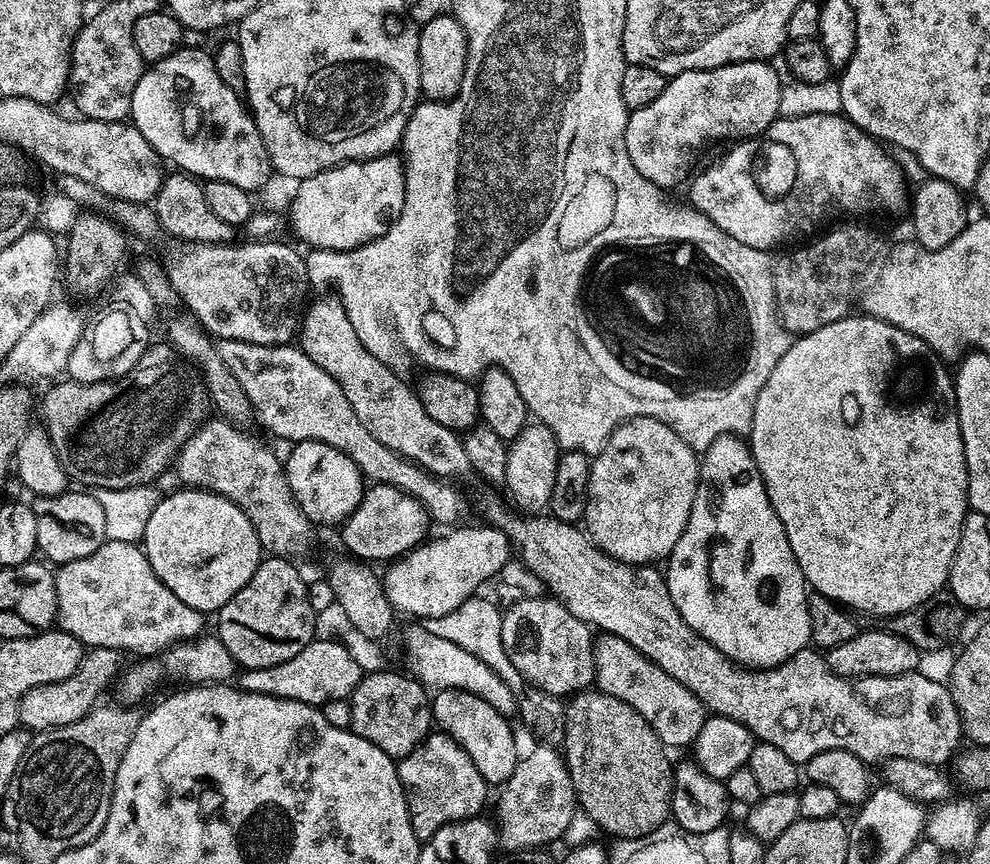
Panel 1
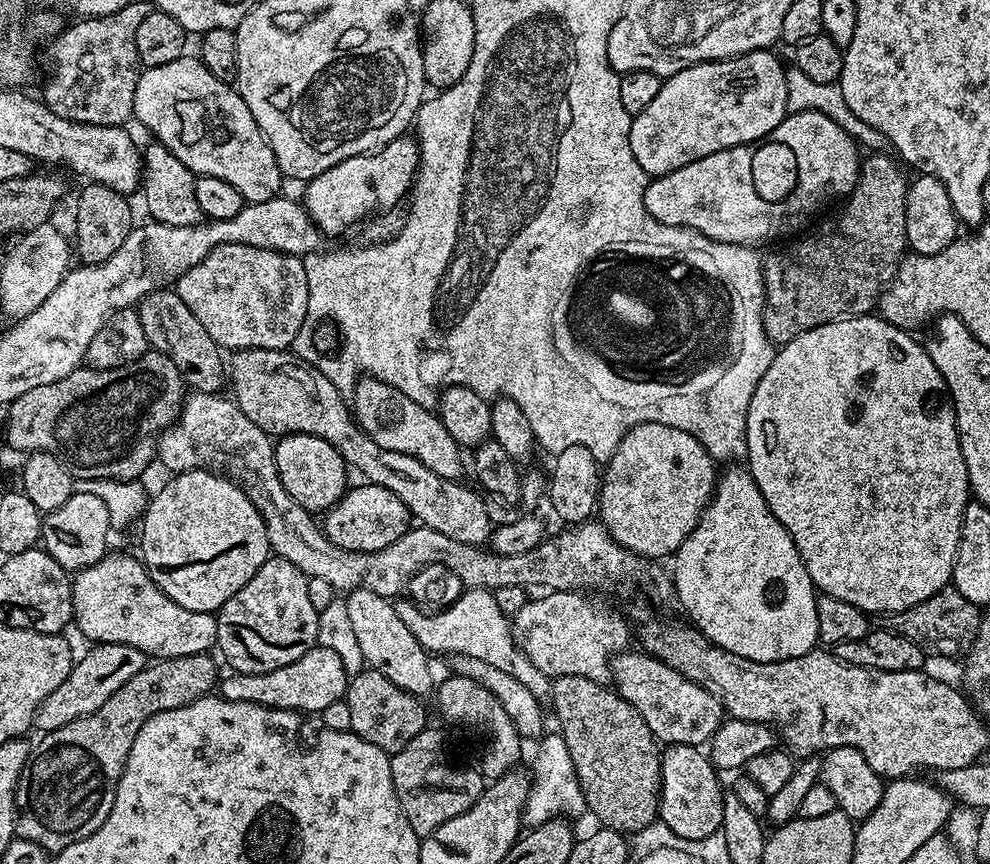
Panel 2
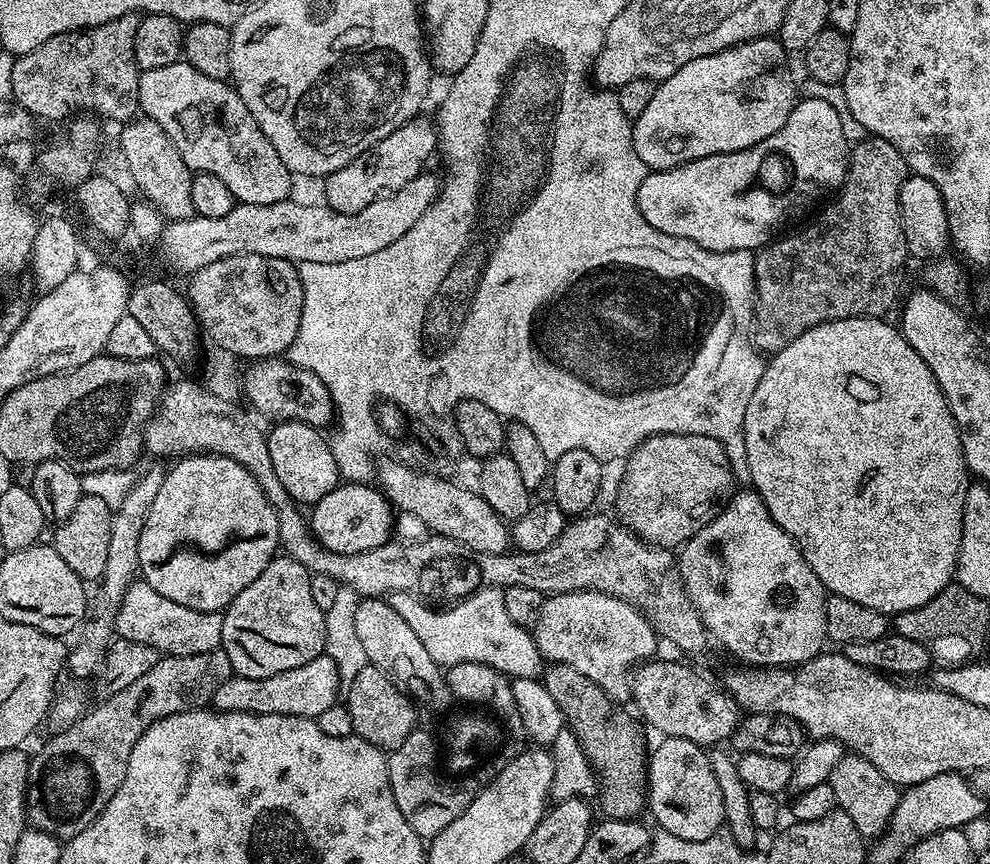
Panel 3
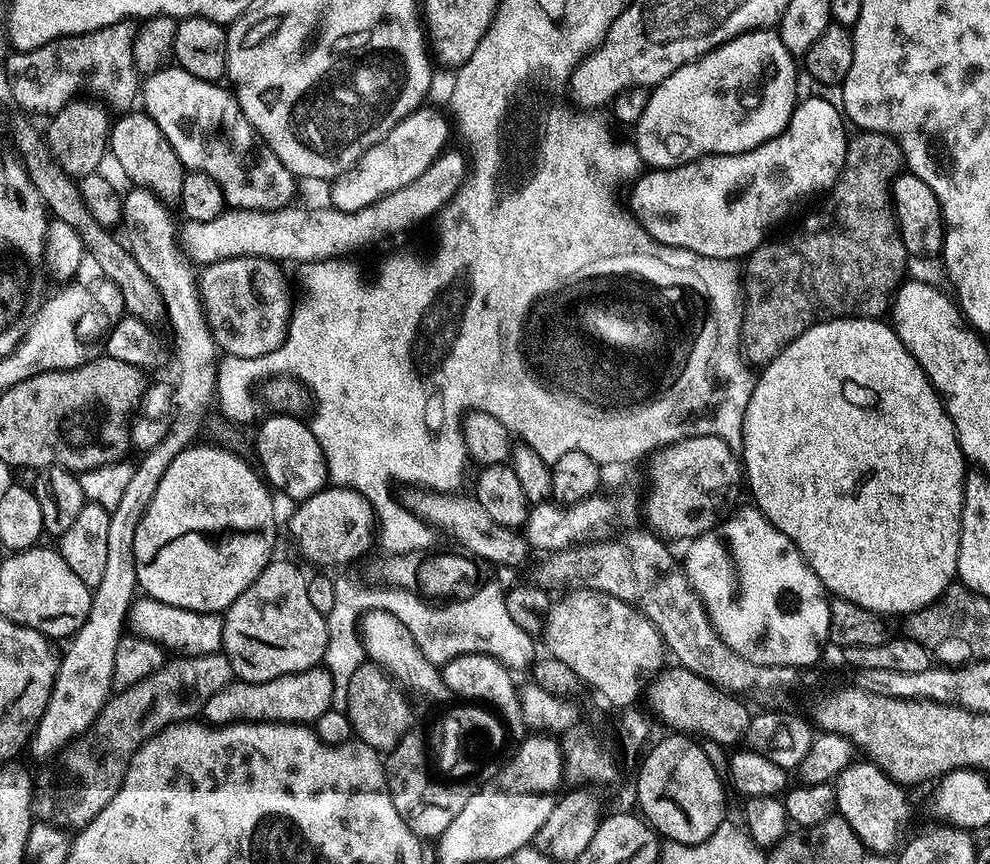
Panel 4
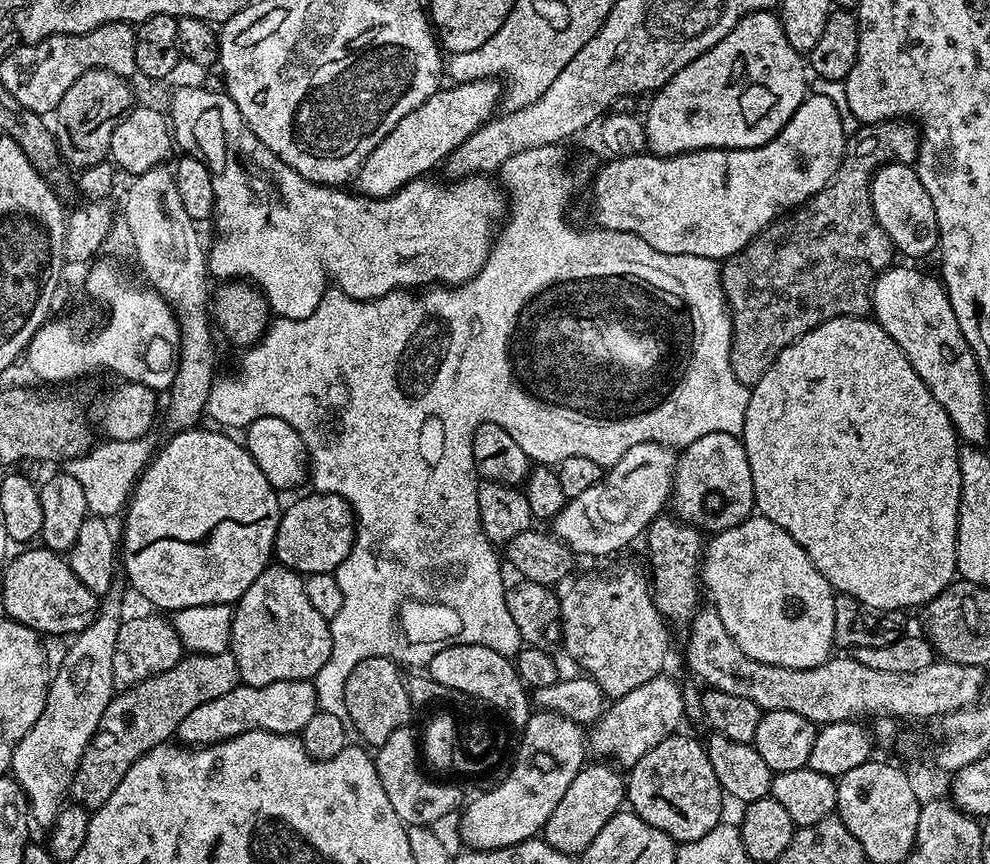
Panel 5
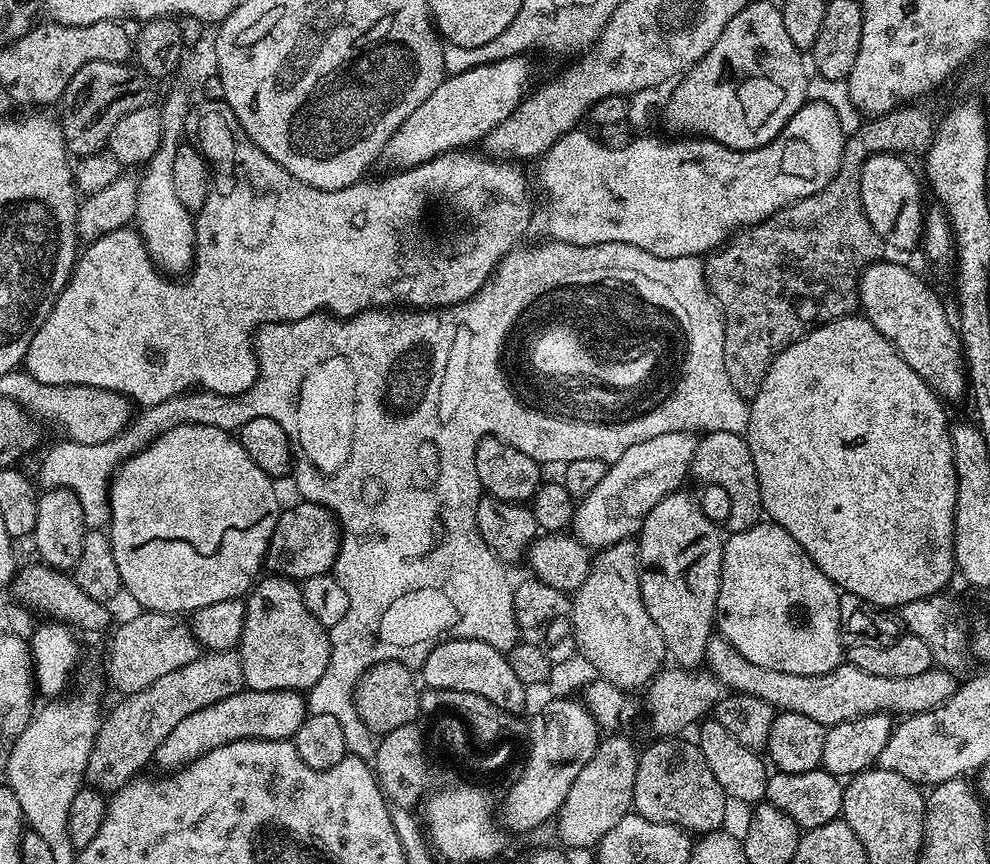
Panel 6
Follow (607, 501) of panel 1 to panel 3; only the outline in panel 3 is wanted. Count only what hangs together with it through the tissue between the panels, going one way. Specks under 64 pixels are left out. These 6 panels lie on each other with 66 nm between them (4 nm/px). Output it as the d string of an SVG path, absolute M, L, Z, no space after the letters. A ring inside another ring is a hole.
M686 434L650 436L632 451L624 466L620 501L616 504L617 510L620 511L619 523L647 544L657 544L659 548L679 549L691 536L698 534L698 530L706 527L734 495L732 463L728 461L728 455L724 453L722 445L714 438Z

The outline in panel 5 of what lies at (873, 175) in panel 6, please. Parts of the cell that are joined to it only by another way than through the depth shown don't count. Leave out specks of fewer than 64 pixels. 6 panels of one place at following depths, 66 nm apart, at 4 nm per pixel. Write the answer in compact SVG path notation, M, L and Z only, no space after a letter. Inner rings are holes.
M884 164L872 173L870 202L874 218L882 226L882 230L886 230L893 249L899 255L901 252L904 256L920 260L937 251L940 231L938 218L934 214L934 202L930 202L930 194L926 194L926 186L922 186L922 178L918 178L913 165Z

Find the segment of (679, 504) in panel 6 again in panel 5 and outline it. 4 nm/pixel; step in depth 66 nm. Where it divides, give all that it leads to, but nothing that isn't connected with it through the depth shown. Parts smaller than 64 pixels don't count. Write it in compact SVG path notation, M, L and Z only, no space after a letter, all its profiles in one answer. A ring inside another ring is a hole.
M668 514L657 516L648 526L646 541L648 560L652 563L652 600L660 615L672 626L682 623L684 619L685 623L702 604L700 592L702 596L702 561L706 540L700 536L703 536L701 529Z

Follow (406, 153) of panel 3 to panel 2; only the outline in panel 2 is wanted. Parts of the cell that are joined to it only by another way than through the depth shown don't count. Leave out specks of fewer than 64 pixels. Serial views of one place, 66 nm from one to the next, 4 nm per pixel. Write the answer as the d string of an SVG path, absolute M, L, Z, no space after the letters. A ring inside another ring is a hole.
M405 134L394 138L388 144L385 144L383 148L377 148L371 154L346 158L342 162L330 166L330 170L326 170L312 180L307 181L305 188L308 189L305 190L304 196L302 195L302 203L321 233L328 235L329 232L330 235L336 236L339 232L344 232L347 228L354 227L356 223L359 225L361 222L367 221L369 217L379 213L381 210L395 209L397 207L396 203L404 195L406 195L405 197L409 195L418 175L419 166L419 143L411 135Z

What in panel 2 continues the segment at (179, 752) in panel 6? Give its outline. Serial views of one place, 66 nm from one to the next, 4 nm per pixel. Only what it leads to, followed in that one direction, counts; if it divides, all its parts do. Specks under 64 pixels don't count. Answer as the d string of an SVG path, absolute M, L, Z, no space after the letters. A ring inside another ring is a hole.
M317 646L302 654L298 662L290 662L290 666L278 666L278 670L270 670L266 674L232 672L225 680L223 677L219 681L218 692L230 702L254 702L263 708L318 714L333 702L345 699L349 679L346 666L342 666L342 658L338 658L334 650Z

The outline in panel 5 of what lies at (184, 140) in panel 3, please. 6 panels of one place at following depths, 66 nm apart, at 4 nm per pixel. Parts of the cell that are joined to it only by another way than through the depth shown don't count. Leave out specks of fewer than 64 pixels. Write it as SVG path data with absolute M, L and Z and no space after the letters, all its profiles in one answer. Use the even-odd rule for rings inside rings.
M180 88L172 96L170 111L173 133L192 132L194 139L208 140L206 160L212 171L216 195L216 241L207 249L207 271L213 277L216 275L217 281L235 281L237 278L252 281L277 317L301 320L314 314L329 287L328 276L332 276L336 283L333 285L350 299L376 300L396 289L459 286L482 270L486 258L492 253L498 225L510 208L505 189L491 175L465 176L463 180L455 181L454 186L448 183L441 188L433 178L417 178L403 184L393 196L381 196L375 202L359 194L347 196L339 187L313 184L279 160L250 130L227 91L219 91Z

